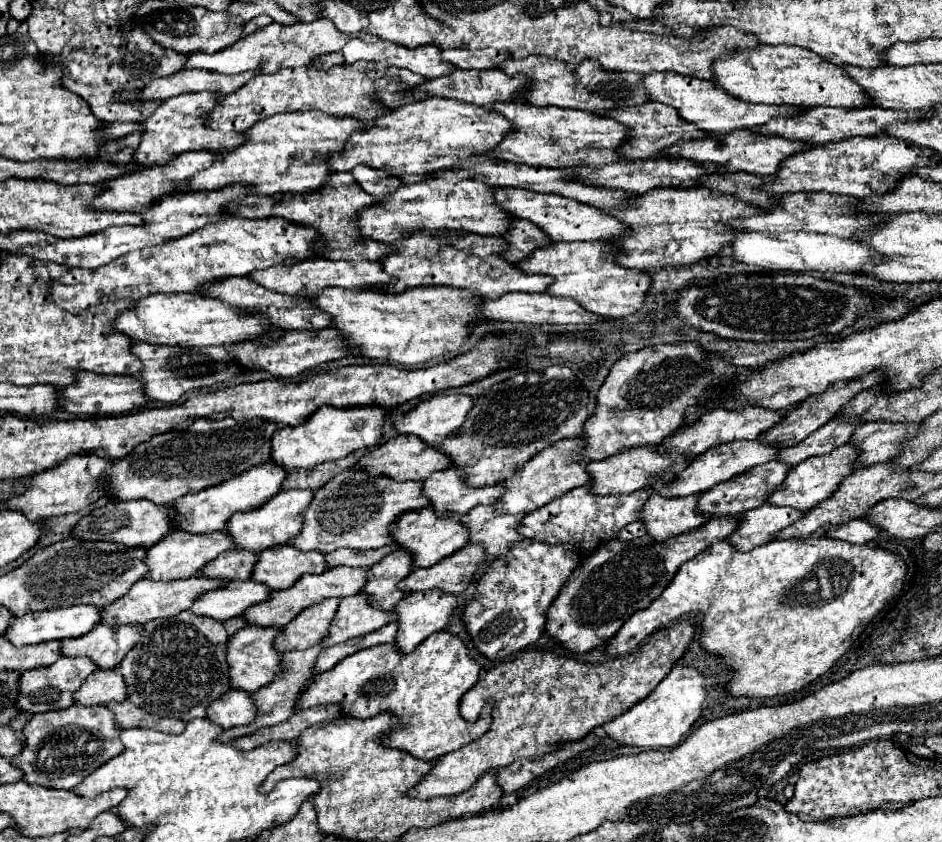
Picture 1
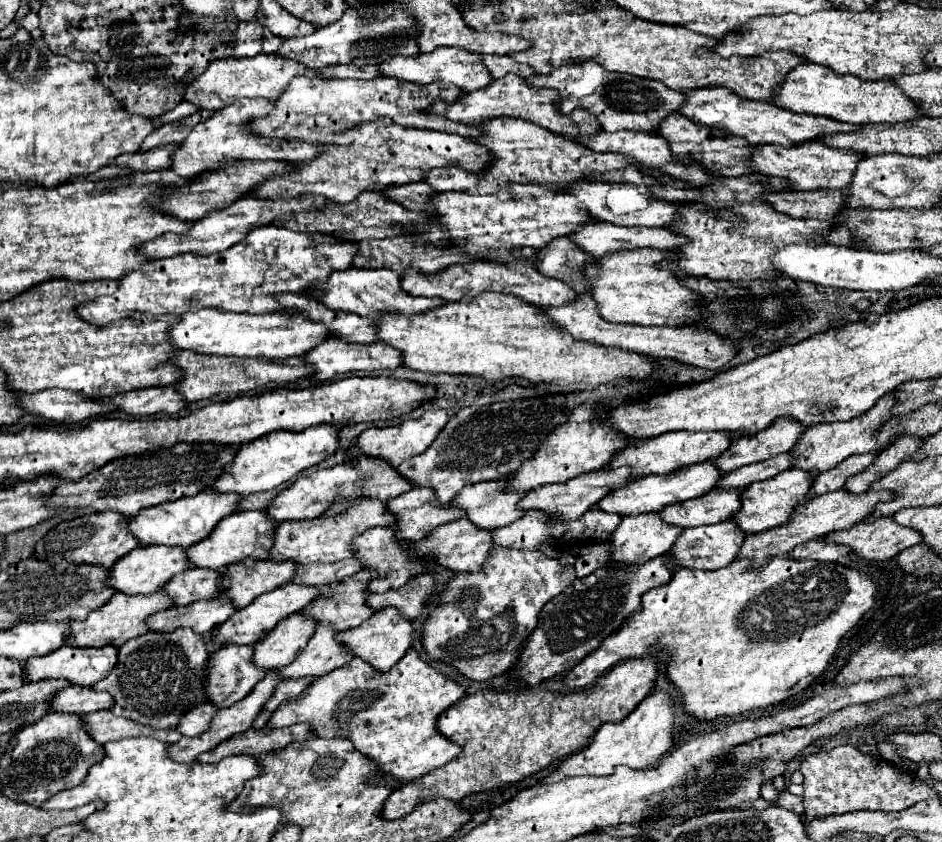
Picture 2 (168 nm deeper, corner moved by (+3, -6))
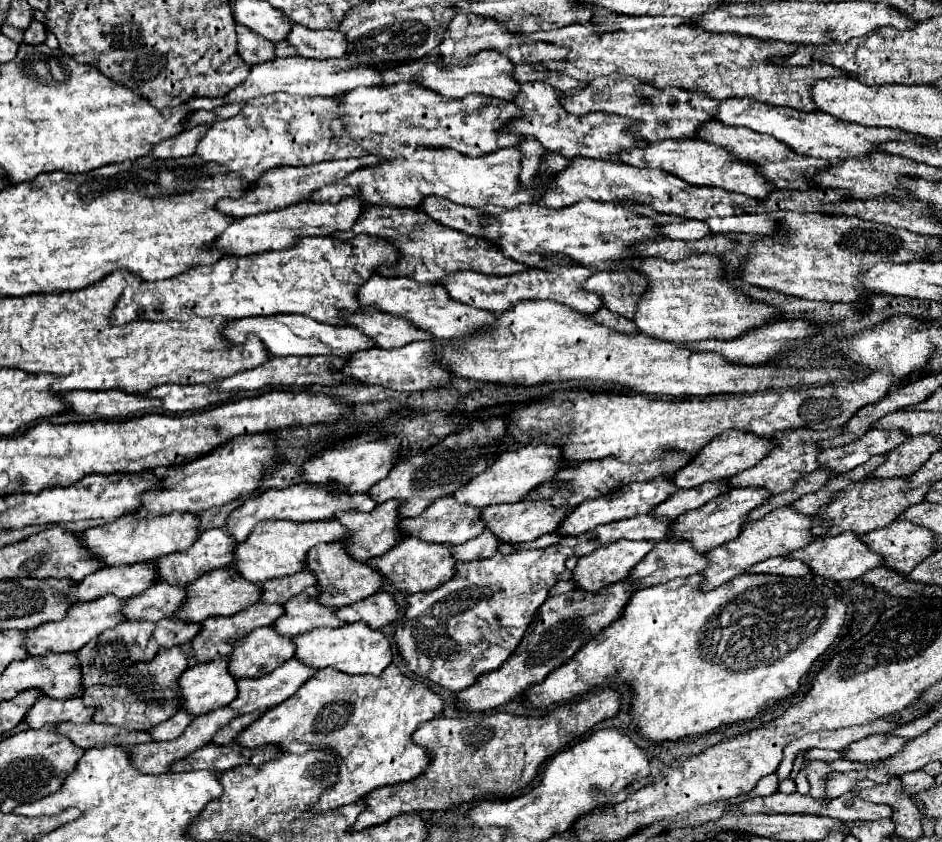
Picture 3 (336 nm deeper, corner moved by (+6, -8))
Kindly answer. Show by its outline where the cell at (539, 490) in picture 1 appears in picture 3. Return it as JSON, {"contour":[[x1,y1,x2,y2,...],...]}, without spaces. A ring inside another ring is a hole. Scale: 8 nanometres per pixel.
{"contour":[[453,495,437,499,419,517,403,519,401,525,407,535,415,535,415,537,419,537,423,541,431,541,431,543,451,543,451,545,461,545,469,539,475,539,485,529,485,523,481,521,481,509,459,503]]}

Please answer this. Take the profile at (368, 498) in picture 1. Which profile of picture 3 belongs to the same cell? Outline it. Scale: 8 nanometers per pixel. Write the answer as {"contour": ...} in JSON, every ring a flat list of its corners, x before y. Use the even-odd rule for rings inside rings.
{"contour":[[331,519,331,521,311,521,311,523,293,523,293,521,267,521,259,523,249,537,235,547,235,569,241,577,263,583,265,579,285,577,307,569,307,551,317,543,341,541,347,535,347,529]]}

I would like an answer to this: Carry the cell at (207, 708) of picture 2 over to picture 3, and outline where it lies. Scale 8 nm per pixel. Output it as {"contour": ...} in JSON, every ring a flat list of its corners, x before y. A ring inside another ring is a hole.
{"contour":[[181,709,181,711,177,711,167,723,159,723,157,727,149,729,149,733,151,733,153,739,157,739,157,741,173,741,173,739,177,739,179,735,183,735,183,731,189,727,191,719,193,719,193,715]]}

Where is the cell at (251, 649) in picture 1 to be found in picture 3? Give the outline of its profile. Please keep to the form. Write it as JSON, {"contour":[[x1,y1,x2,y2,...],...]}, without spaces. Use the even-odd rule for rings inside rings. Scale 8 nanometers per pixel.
{"contour":[[219,657,209,663,189,667,179,679,181,695,185,699,183,709,191,715,203,715,225,707,237,699,237,681,229,673,229,659]]}

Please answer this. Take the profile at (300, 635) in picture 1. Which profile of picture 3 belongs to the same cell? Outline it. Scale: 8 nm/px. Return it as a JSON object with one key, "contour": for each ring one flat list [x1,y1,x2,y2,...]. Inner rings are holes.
{"contour":[[259,627,235,645,229,657,229,671,233,677,263,677,295,657,295,643,291,637,279,635,275,627]]}

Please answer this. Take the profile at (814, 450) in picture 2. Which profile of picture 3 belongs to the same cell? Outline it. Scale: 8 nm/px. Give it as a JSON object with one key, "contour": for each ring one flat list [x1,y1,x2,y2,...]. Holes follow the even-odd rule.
{"contour":[[835,427,835,429,827,429,827,431,811,431,811,429,797,429,797,431,787,431,779,437,775,437,775,441,779,443,779,447,775,447,763,461,759,461,755,467,735,475,731,479,731,487,767,487,773,493,783,493,793,489,793,485,807,473,817,471,819,469,819,441,825,439,833,439,837,435,843,433,843,427]]}

